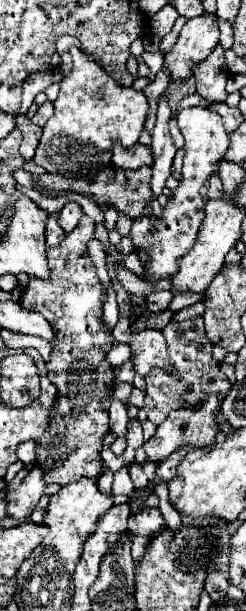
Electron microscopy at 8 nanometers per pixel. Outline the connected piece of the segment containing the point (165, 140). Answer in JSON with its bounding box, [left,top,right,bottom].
[151,95,175,197]

